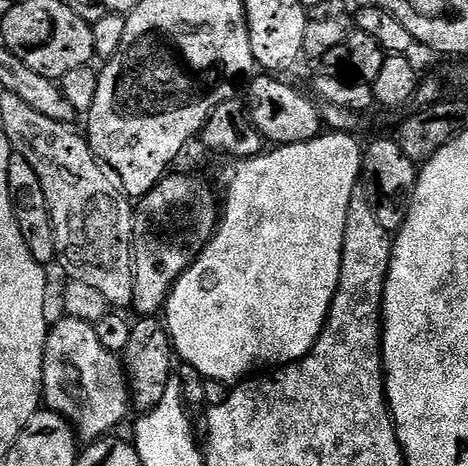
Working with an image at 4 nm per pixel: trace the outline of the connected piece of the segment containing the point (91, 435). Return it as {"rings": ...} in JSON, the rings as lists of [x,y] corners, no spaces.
{"rings":[[[64,316],[60,318],[60,321],[53,323],[51,327],[48,329],[48,341],[46,342],[46,346],[44,347],[44,390],[42,393],[42,400],[51,411],[57,412],[60,416],[65,416],[72,427],[76,430],[76,435],[79,437],[81,441],[84,442],[95,442],[101,438],[107,437],[109,433],[117,428],[123,420],[129,415],[130,412],[130,393],[128,386],[128,379],[125,376],[125,368],[123,366],[121,357],[119,355],[116,356],[111,352],[110,349],[104,345],[104,340],[99,336],[97,325],[91,324],[90,322],[82,322],[78,318],[74,318],[73,316]]]}

